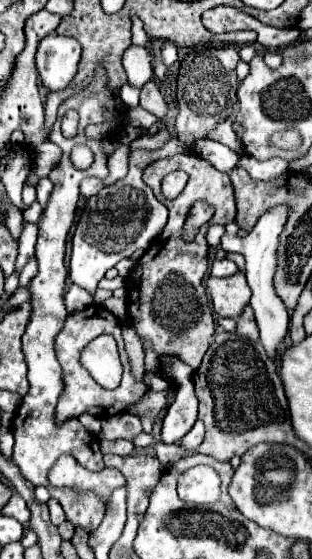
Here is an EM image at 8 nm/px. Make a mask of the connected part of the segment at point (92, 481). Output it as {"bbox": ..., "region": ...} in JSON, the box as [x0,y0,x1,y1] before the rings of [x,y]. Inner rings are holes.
{"bbox":[48,454,126,504],"region":[[[62,454],[48,472],[48,480],[58,488],[74,488],[78,492],[94,492],[104,504],[110,502],[114,488],[126,486],[126,478],[116,468],[90,472],[82,468],[70,454]]]}

